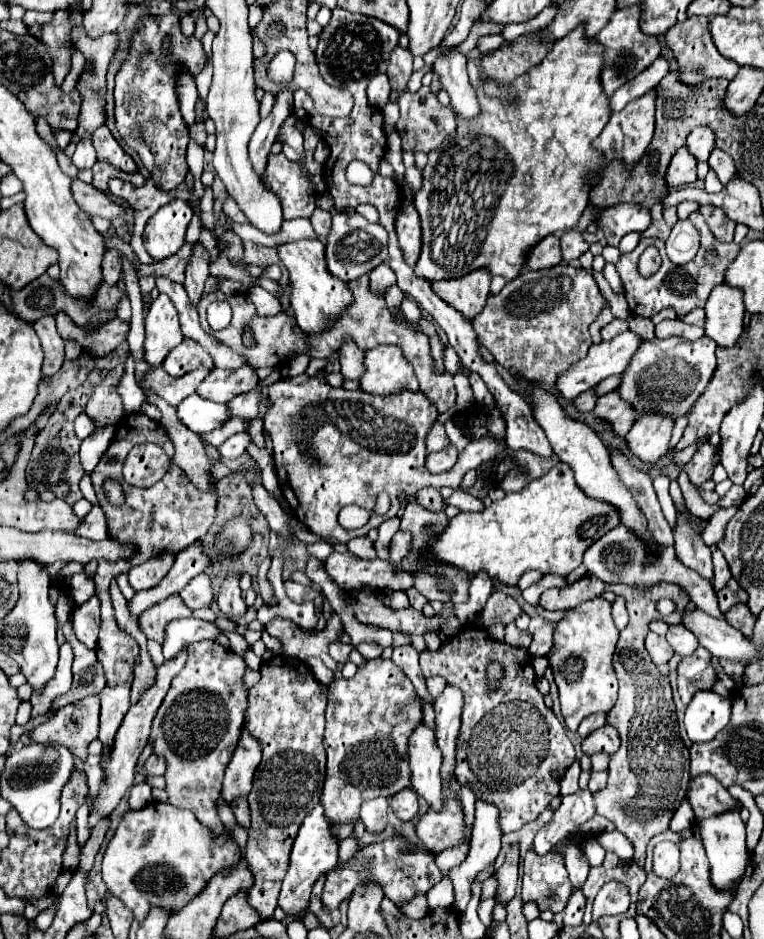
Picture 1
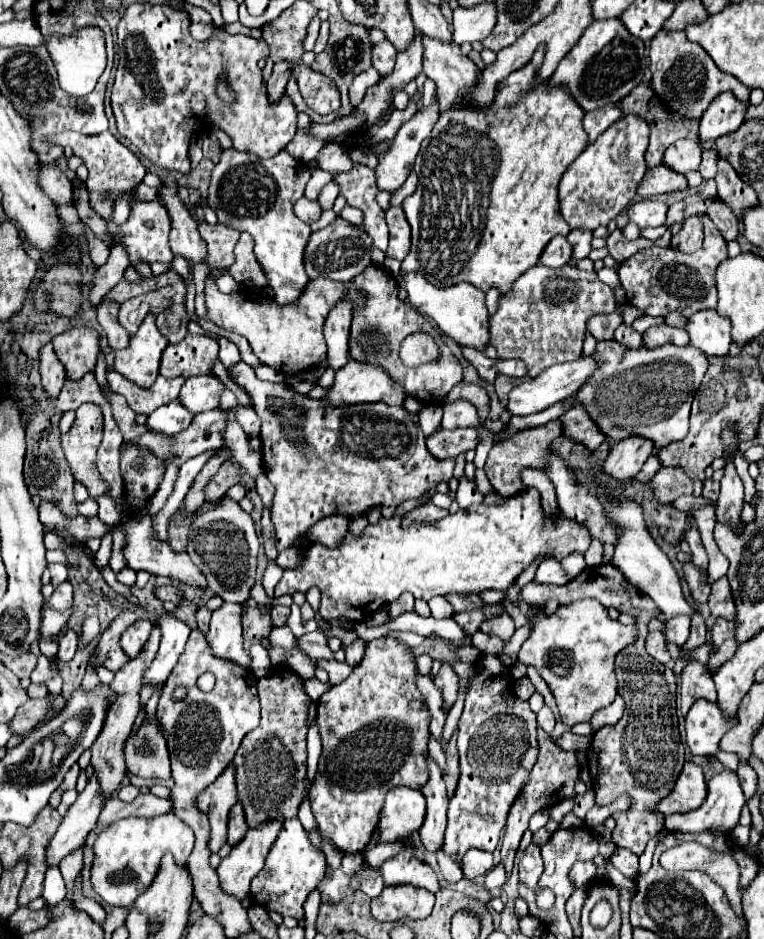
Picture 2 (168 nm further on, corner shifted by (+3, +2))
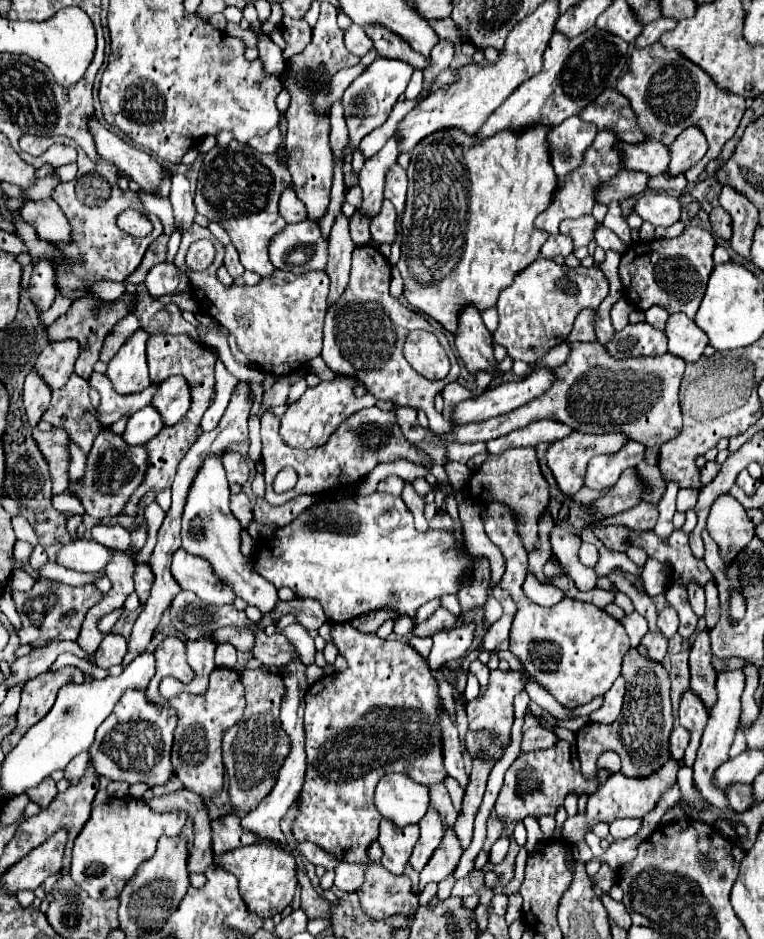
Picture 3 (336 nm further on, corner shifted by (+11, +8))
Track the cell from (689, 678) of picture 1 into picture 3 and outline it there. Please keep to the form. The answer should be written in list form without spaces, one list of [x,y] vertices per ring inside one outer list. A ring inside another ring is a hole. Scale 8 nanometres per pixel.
[[[686,690],[680,700],[680,724],[686,726],[688,730],[692,730],[692,742],[688,744],[688,750],[684,756],[686,766],[694,764],[696,746],[700,742],[700,730],[704,730],[706,720],[708,720],[708,710],[706,710],[704,702],[700,700],[698,694],[694,694],[692,690]]]

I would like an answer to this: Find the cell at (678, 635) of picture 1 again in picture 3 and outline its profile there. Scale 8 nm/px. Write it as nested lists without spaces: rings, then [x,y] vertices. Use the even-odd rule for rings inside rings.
[[[666,606],[658,612],[658,626],[666,638],[672,638],[678,632],[678,612],[672,606]]]

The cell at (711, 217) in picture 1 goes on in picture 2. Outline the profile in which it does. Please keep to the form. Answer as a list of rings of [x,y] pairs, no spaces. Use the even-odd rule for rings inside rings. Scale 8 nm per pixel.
[[[712,202],[708,206],[708,216],[716,224],[716,228],[722,232],[724,240],[736,240],[738,236],[738,220],[734,212],[724,202]]]

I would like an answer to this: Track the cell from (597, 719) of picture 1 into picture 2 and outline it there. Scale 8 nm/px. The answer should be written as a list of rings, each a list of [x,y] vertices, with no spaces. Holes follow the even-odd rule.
[[[616,696],[616,700],[608,708],[598,710],[592,716],[590,724],[592,724],[594,730],[600,730],[602,726],[612,726],[612,724],[616,724],[622,718],[622,712],[624,712],[624,700],[622,700],[622,696]]]

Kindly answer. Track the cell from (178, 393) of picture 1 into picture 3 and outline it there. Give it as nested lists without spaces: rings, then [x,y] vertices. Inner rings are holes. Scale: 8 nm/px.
[[[94,372],[90,378],[90,384],[100,392],[100,408],[98,408],[98,418],[102,426],[112,426],[118,418],[122,416],[132,416],[136,410],[148,406],[156,394],[156,390],[160,388],[160,384],[152,384],[142,392],[136,394],[118,394],[112,386],[112,382],[108,380],[106,374],[98,374]]]

